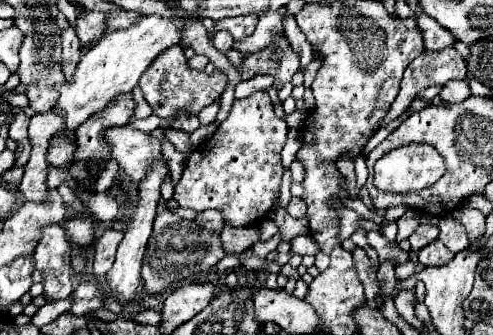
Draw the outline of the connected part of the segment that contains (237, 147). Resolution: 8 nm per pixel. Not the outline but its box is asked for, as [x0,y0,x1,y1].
[173,89,287,227]

